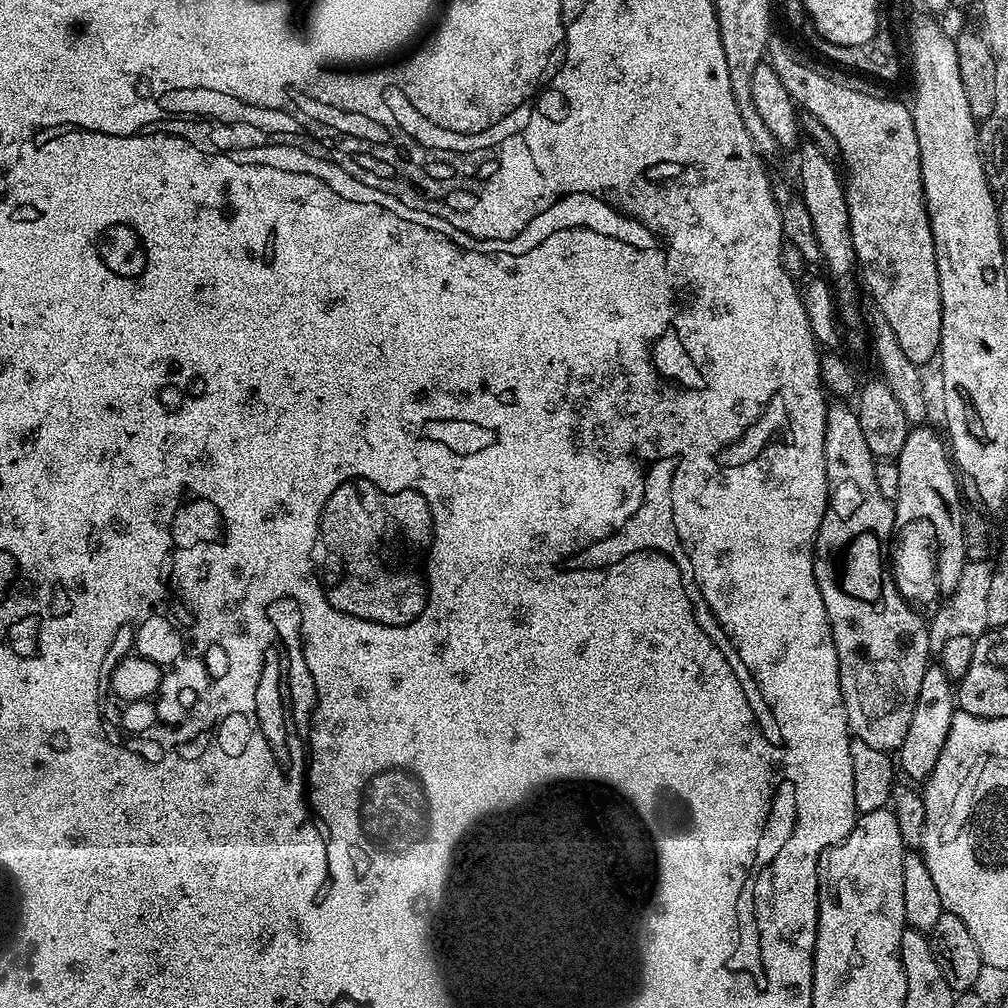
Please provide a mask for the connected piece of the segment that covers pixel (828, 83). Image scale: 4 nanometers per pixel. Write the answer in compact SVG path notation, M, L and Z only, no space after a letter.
M779 34L769 39L766 60L778 70L782 86L786 86L797 105L814 114L838 144L846 173L844 193L858 276L876 303L875 311L890 322L890 330L894 330L898 346L902 346L902 354L910 362L919 366L937 359L942 298L911 107L823 76L818 69L803 64Z

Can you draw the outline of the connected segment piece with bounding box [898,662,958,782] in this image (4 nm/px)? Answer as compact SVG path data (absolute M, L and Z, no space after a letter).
M929 663L926 674L922 674L922 686L918 689L918 702L914 706L914 714L910 718L910 730L906 730L906 738L898 749L899 771L901 768L909 776L905 776L909 781L923 782L927 780L928 774L946 742L952 715L957 710L958 701L953 680L944 673L944 669L940 667L939 663Z

